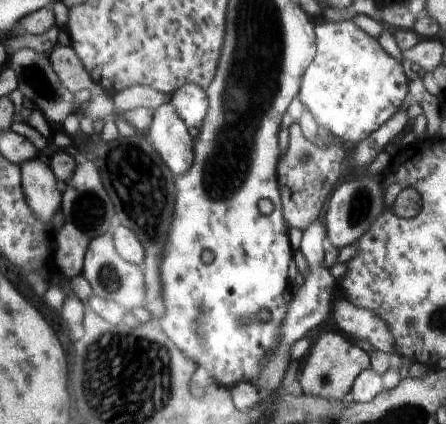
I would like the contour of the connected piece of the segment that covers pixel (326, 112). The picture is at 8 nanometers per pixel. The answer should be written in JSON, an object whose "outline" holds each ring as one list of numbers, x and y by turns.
{"outline":[[350,20,316,24,318,52,303,74,300,100,310,108,318,126,330,130,332,142,359,144,400,110,408,96,408,80,402,64,363,28]]}

